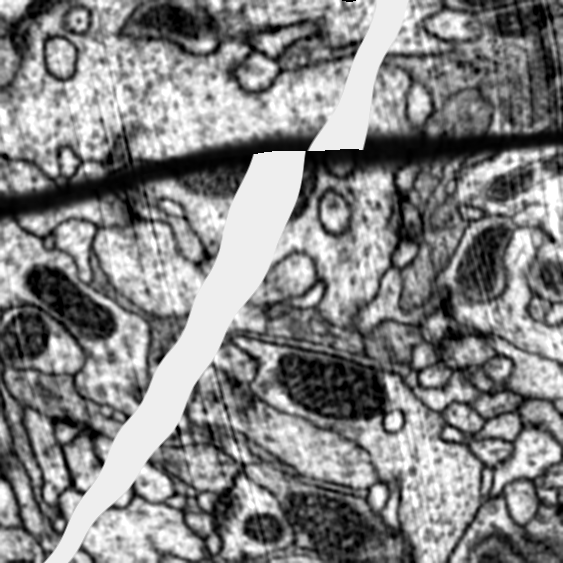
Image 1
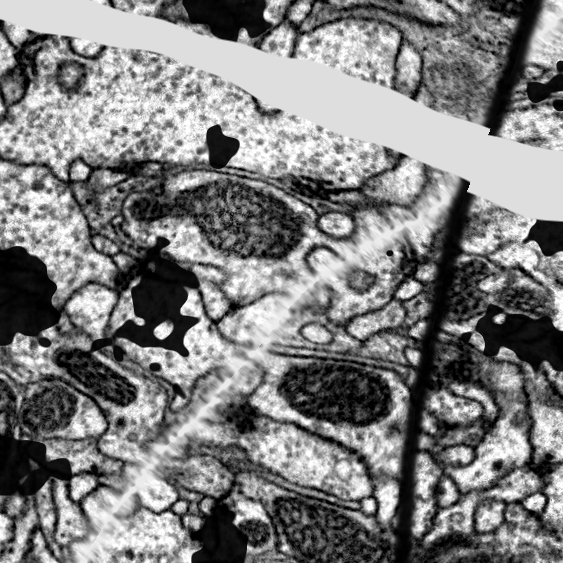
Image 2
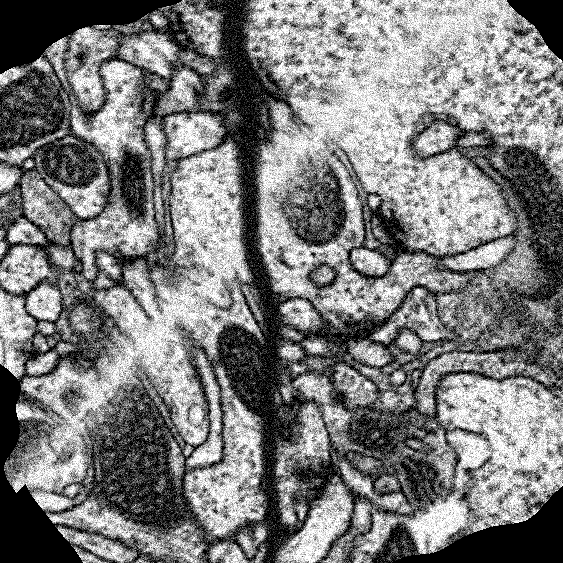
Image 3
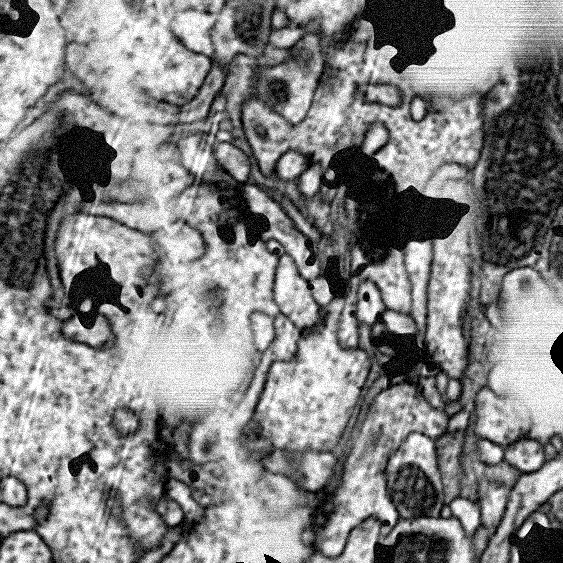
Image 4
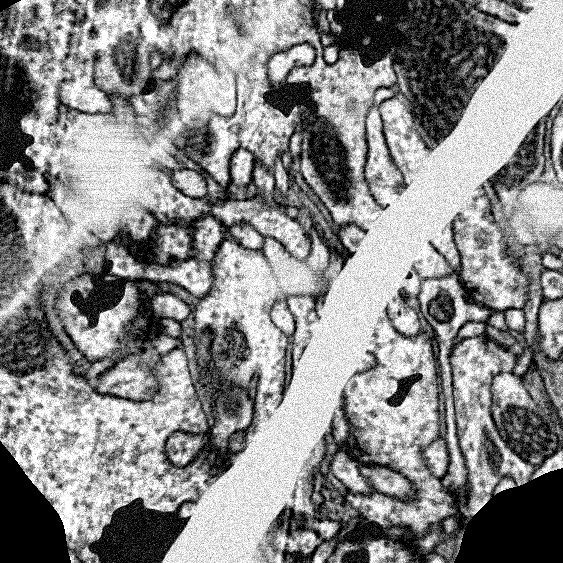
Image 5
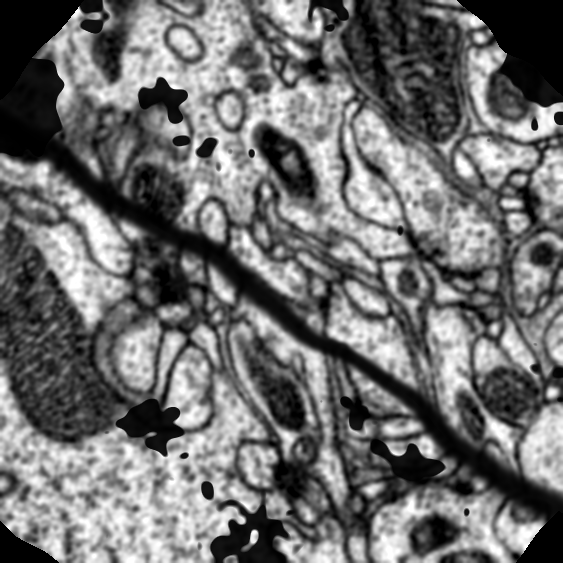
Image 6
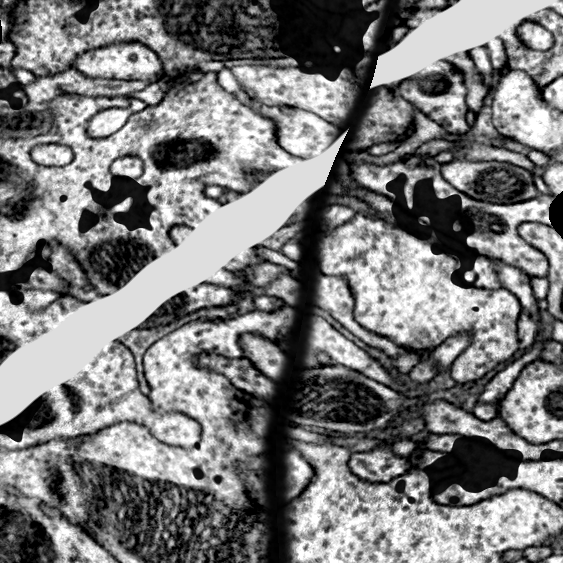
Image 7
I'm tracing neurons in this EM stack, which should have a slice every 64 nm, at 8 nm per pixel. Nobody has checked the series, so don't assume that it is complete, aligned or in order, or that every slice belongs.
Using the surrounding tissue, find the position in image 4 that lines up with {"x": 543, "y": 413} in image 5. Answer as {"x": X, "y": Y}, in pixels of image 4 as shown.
{"x": 439, "y": 483}

